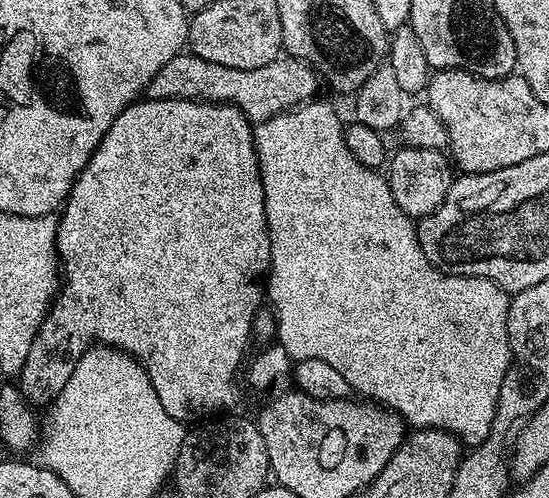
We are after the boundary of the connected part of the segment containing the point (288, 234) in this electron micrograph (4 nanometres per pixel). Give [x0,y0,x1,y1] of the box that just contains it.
[254,99,512,447]

